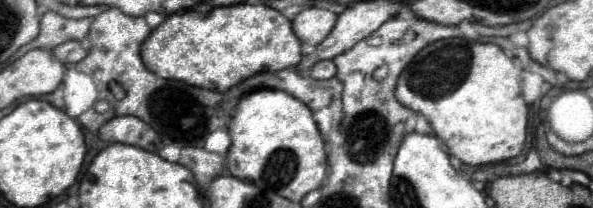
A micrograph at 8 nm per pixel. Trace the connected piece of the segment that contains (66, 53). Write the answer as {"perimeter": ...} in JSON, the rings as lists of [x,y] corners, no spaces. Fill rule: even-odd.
{"perimeter":[[[68,40],[68,42],[60,44],[60,46],[56,46],[56,48],[52,50],[52,54],[54,54],[58,60],[62,60],[64,64],[76,64],[76,62],[80,62],[80,60],[88,54],[88,50],[82,48],[80,42]]]}

